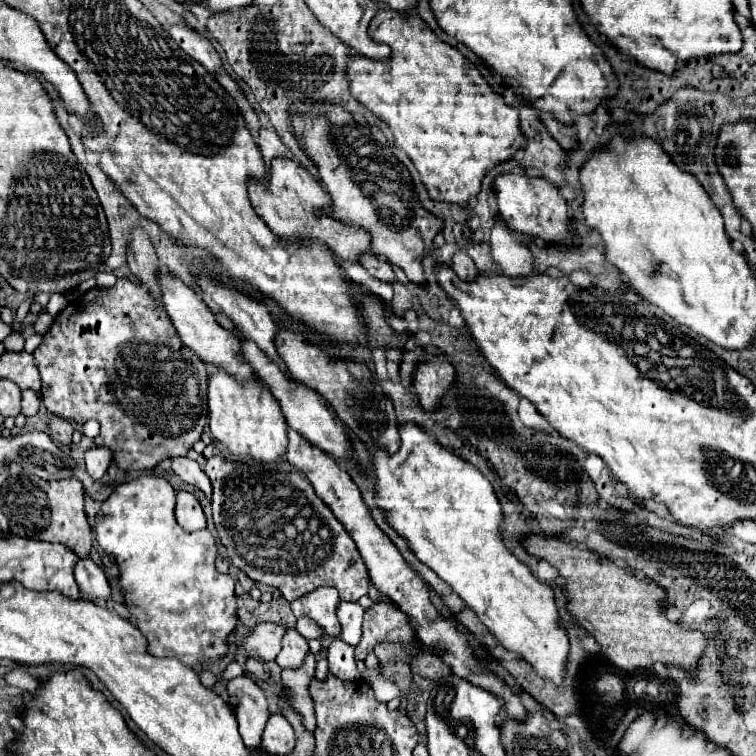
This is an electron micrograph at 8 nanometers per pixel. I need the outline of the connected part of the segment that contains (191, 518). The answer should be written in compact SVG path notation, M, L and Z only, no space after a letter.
M181 491L177 493L177 507L175 507L177 523L187 531L199 531L207 527L207 519L203 515L203 507L193 493Z

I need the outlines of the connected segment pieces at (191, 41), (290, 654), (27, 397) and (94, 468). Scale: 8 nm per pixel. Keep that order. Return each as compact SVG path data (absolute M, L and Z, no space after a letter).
M173 25L169 29L171 37L177 41L177 45L191 55L195 61L199 61L203 67L207 67L207 71L211 71L211 75L217 75L219 71L223 71L223 63L219 53L213 49L213 45L201 37L199 33L195 33L193 29L189 29L187 25Z
M287 627L281 645L281 653L275 659L279 667L299 667L309 651L305 637L301 637L295 627Z
M29 389L23 391L23 405L21 407L23 407L25 417L35 415L39 409L39 403L41 403L41 399L39 399L39 395L35 395L35 391L29 391Z
M91 447L85 453L85 463L87 463L89 475L93 479L101 479L111 463L111 451L107 447Z

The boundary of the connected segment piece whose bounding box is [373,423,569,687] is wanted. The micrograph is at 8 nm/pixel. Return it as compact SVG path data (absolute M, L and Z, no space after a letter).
M405 423L405 425L399 427L399 435L401 435L401 447L399 447L399 451L397 451L395 455L387 455L385 451L379 451L379 449L373 453L373 465L375 465L375 473L377 473L377 507L385 509L385 511L387 511L387 521L389 521L389 525L391 525L399 535L407 537L409 547L413 549L413 553L417 555L417 559L421 559L425 565L429 565L443 581L447 581L447 583L453 587L453 591L467 603L467 607L471 607L471 609L479 615L481 623L489 629L489 633L491 633L505 649L509 649L509 651L521 655L521 657L535 669L535 673L537 673L539 677L551 681L551 683L557 685L557 687L563 685L565 675L567 675L569 635L567 635L567 629L563 627L563 623L561 623L561 619L559 619L559 609L557 609L557 603L555 603L555 593L553 593L553 589L551 589L547 583L541 583L541 581L531 573L531 569L529 569L527 565L523 565L523 563L509 551L509 547L505 545L505 539L503 539L503 533L501 533L503 511L501 511L499 499L497 499L497 495L495 495L491 483L479 473L477 467L473 467L471 463L463 461L461 457L449 453L443 445L439 445L433 437L429 437L419 425L415 425L415 423Z

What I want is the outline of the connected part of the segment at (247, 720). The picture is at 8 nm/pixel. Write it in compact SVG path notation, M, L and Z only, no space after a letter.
M241 675L227 683L227 693L229 697L237 699L233 709L243 743L247 747L261 747L261 733L269 719L269 703L263 689L249 675Z

